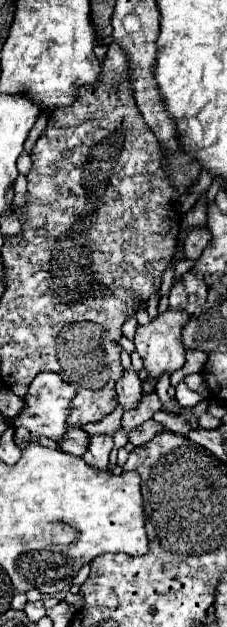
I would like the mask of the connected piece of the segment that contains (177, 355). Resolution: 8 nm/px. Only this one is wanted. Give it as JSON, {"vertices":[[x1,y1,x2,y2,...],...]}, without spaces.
{"vertices":[[168,310,148,326,138,326,134,344,150,378,158,380,162,374,172,374,184,366,182,328,186,320,190,320,186,312]]}

